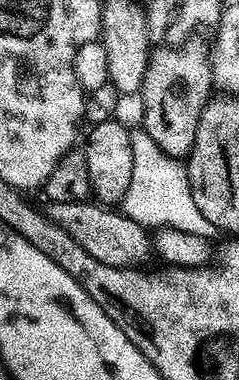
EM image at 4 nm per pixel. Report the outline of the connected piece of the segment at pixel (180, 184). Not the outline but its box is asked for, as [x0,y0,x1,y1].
[120,129,215,240]

